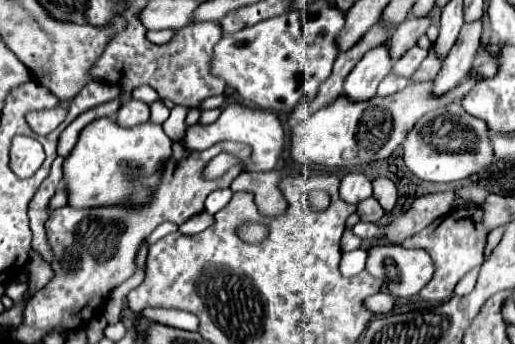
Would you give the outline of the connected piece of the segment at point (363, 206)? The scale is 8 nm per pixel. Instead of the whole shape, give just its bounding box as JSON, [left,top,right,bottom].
[357,197,385,223]

